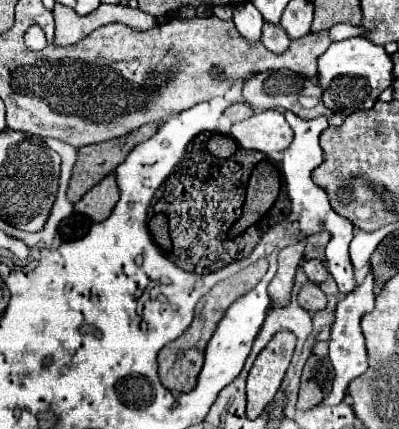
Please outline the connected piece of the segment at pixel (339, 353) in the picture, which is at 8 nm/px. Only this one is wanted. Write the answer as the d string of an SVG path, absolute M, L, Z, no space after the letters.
M369 272L367 278L363 280L363 284L359 284L353 292L349 292L343 300L339 300L337 308L335 308L335 322L331 326L331 338L329 338L329 360L333 364L333 370L335 370L335 378L333 378L333 388L331 392L323 398L323 406L335 406L343 400L345 392L347 392L347 386L353 378L357 378L359 374L363 374L367 370L367 352L365 352L365 338L361 334L361 316L365 312L371 312L373 310L373 300L375 300L375 294L373 294L373 284L375 284L375 274Z

